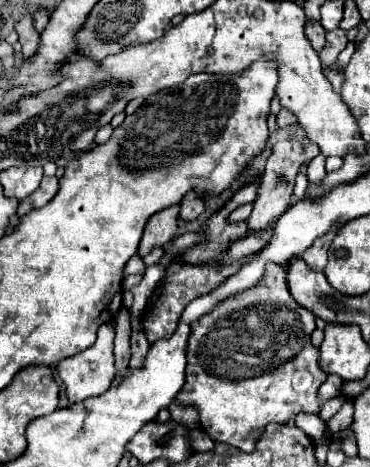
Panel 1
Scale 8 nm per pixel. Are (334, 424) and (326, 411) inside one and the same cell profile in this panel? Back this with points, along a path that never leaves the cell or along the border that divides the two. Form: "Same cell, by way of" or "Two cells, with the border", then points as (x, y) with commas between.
Two cells, with the border (327, 421), (329, 421), (337, 412), (339, 412), (339, 410), (341, 410), (341, 408), (347, 402), (353, 404)

